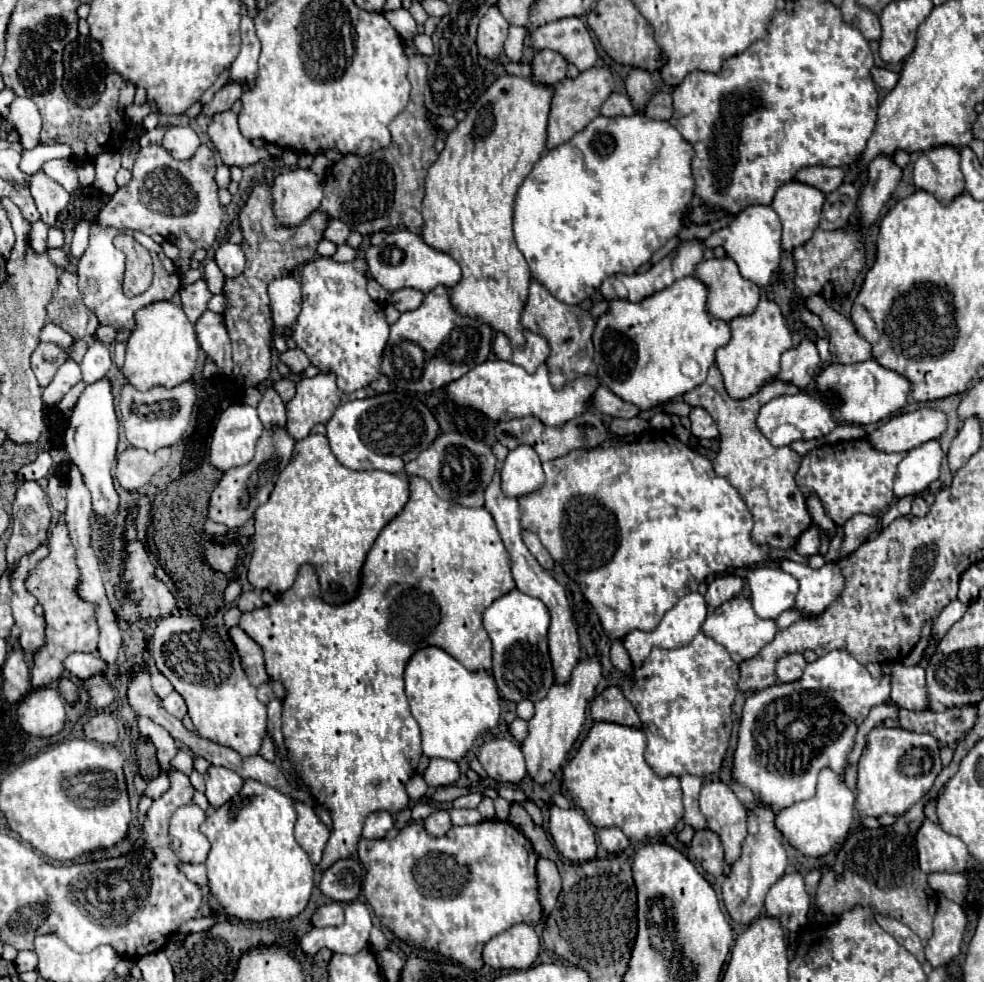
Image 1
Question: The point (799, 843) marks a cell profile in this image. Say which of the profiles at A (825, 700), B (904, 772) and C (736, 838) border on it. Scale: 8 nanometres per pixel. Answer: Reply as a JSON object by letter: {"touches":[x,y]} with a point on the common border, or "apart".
{"A":{"touches":[815,786]},"B":{"touches":[854,801]},"C":"apart"}

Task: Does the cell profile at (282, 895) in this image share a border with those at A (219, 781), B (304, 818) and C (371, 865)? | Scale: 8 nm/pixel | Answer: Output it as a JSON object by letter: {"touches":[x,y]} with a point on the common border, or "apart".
{"A":{"touches":[232,797]},"B":{"touches":[297,841]},"C":"apart"}

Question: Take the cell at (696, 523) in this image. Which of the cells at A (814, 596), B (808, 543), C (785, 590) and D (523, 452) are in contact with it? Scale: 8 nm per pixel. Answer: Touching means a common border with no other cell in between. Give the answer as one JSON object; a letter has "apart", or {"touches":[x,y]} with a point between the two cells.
{"A":{"touches":[791,560]},"B":{"touches":[799,553]},"C":{"touches":[763,563]},"D":{"touches":[540,485]}}

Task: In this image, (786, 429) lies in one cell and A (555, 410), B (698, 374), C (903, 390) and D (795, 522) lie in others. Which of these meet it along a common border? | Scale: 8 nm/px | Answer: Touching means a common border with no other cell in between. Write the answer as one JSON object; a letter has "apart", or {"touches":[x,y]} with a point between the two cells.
{"A":"apart","B":"apart","C":{"touches":[839,408]},"D":{"touches":[759,426]}}

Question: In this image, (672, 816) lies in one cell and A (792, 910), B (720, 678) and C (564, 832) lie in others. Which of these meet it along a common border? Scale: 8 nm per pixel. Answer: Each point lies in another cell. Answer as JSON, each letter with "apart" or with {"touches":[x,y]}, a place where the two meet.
{"A":"apart","B":{"touches":[647,760]},"C":{"touches":[586,816]}}

